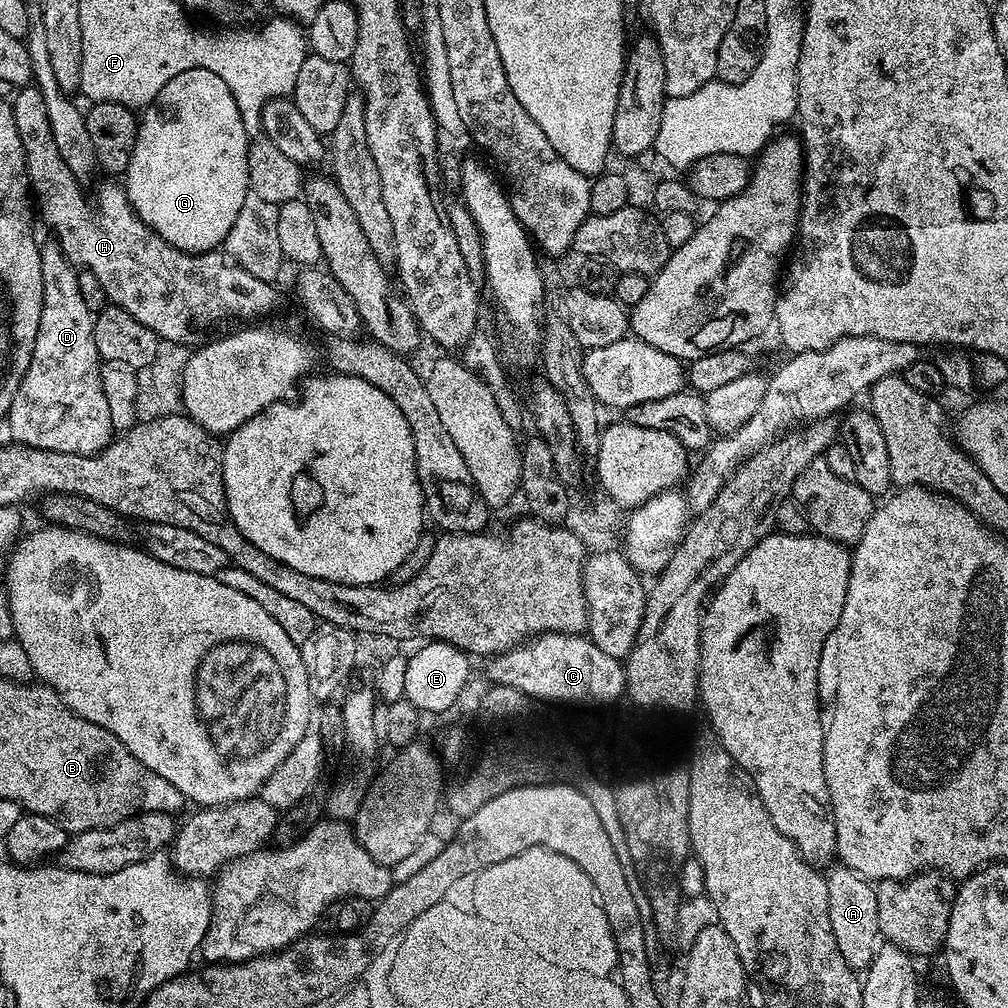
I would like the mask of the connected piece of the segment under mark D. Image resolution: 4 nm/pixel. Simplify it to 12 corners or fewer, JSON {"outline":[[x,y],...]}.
{"outline":[[40,244],[42,318],[7,418],[15,443],[95,456],[114,439],[94,312]]}

